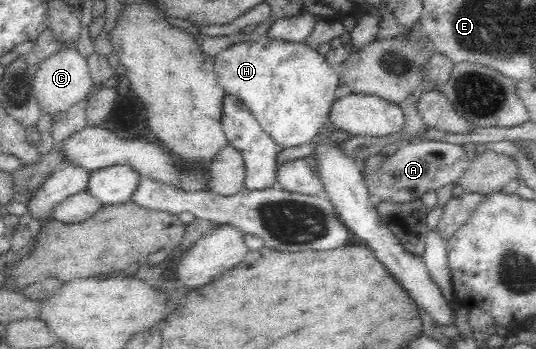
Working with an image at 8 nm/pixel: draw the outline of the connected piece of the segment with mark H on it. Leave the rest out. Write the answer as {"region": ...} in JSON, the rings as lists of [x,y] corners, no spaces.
{"region":[[[264,34],[264,39],[256,39],[256,42],[236,42],[234,45],[229,45],[223,51],[220,51],[213,57],[213,69],[217,75],[217,80],[220,86],[225,89],[225,92],[230,95],[235,95],[248,108],[248,111],[254,116],[254,119],[261,125],[261,128],[276,142],[279,150],[302,145],[312,141],[312,139],[326,127],[332,103],[337,100],[334,93],[338,91],[339,72],[328,63],[326,56],[322,55],[318,48],[314,45],[306,45],[305,42],[289,42],[288,40],[278,39],[272,34]]]}

